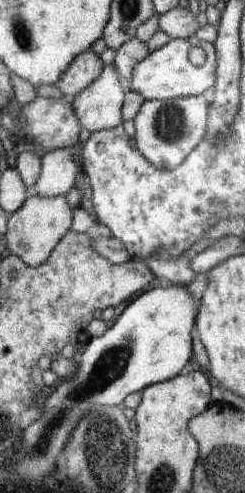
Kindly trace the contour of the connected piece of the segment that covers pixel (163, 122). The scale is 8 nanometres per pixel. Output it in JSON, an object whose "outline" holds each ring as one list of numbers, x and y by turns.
{"outline":[[208,95,142,102,133,119,136,128,136,148,158,169,171,170,179,166,205,137,209,104]]}

